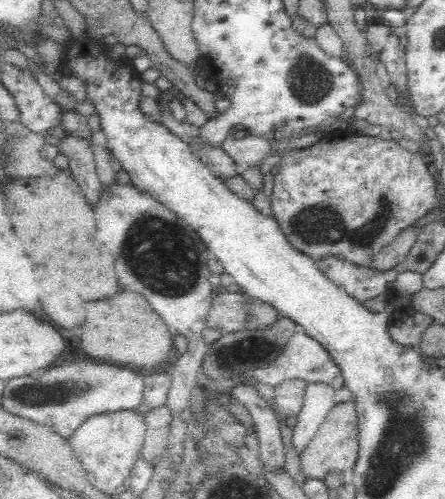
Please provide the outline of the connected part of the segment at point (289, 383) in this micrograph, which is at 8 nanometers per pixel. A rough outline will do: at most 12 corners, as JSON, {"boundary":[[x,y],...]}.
{"boundary":[[285,380],[275,387],[278,418],[286,424],[304,404],[307,382]]}

